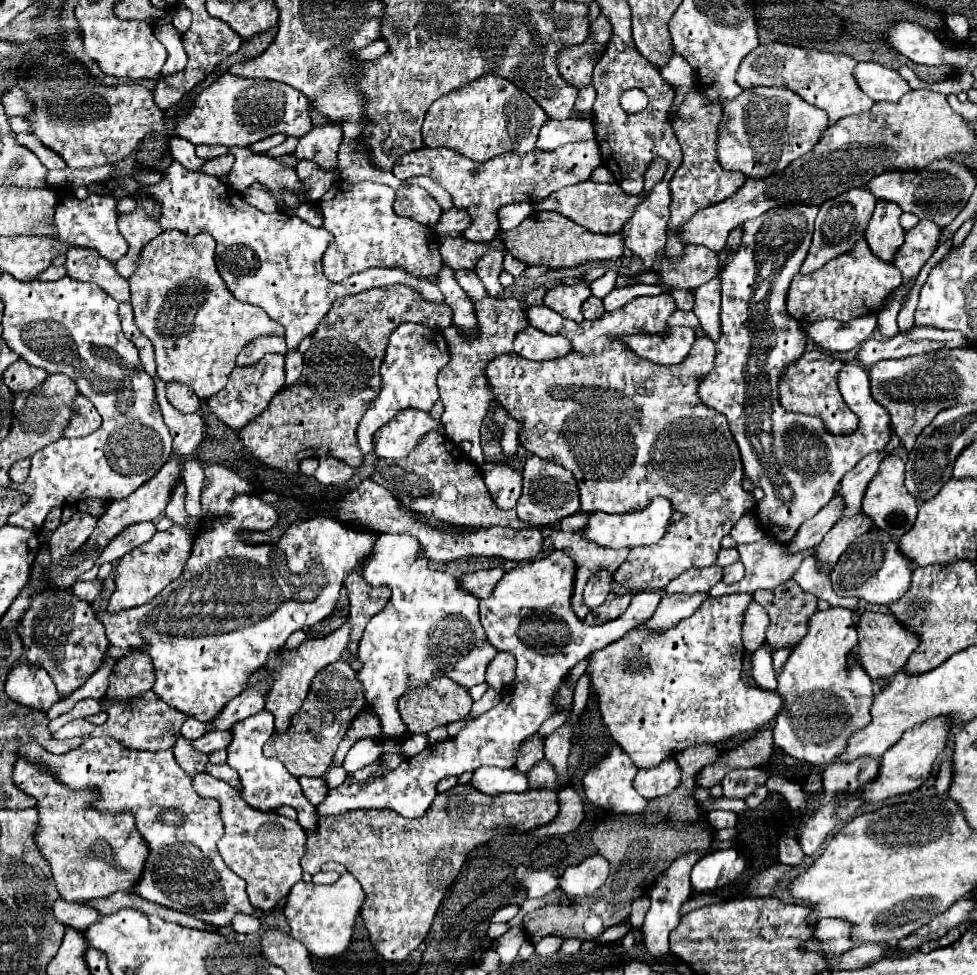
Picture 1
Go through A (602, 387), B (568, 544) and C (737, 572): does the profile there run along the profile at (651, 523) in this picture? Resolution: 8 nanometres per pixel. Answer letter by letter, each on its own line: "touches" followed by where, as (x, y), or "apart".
A: touches (636, 510)
B: touches (602, 545)
C: apart

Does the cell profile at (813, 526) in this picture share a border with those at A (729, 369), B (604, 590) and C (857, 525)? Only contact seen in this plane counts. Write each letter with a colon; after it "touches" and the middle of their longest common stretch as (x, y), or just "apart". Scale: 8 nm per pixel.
A: touches (809, 519)
B: apart
C: touches (828, 531)

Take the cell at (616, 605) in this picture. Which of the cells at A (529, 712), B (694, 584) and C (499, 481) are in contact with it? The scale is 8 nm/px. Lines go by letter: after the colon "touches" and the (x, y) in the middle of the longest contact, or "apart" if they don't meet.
A: touches (612, 619)
B: apart
C: apart

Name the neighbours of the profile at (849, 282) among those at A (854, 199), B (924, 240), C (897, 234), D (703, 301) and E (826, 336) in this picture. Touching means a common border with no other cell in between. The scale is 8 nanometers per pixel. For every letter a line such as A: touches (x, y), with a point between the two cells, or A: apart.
A: touches (833, 258)
B: touches (899, 271)
C: touches (875, 254)
D: apart
E: touches (837, 319)

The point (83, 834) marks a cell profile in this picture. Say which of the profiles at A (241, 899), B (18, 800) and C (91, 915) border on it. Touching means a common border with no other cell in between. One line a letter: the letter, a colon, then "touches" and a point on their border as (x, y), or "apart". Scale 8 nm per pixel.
A: touches (98, 808)
B: touches (26, 793)
C: touches (71, 902)

